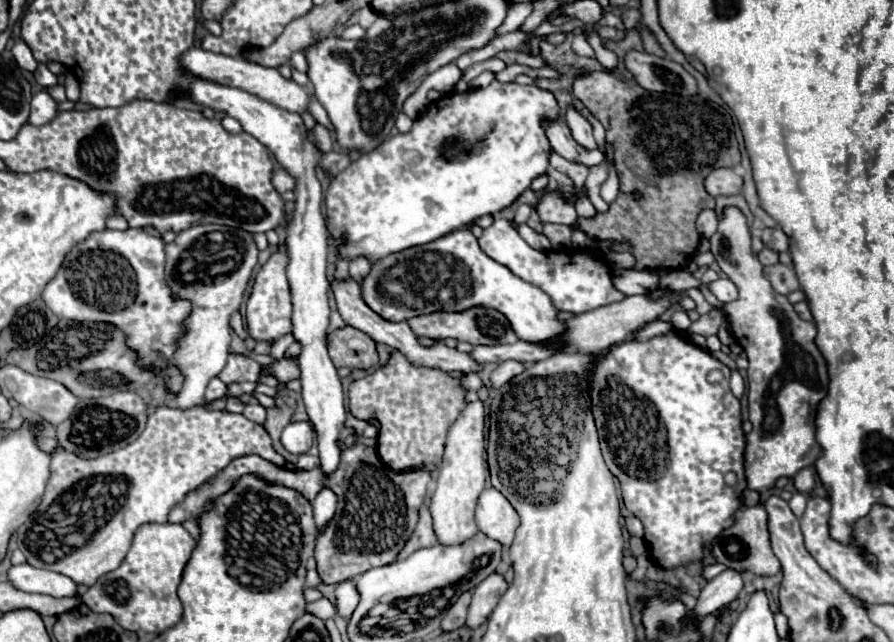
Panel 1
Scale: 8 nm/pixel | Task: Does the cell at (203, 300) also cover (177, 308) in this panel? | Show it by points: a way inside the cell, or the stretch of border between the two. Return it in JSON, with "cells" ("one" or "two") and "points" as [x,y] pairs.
{"cells":"two","points":[[178,348],[178,341],[185,335],[185,322],[192,314],[193,303],[189,299],[177,296],[173,292],[173,288],[166,281],[165,271]]}

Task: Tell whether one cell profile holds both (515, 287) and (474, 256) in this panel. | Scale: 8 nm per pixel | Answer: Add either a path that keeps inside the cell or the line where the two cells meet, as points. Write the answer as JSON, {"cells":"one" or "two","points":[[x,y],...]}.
{"cells":"one","points":[[495,272]]}

